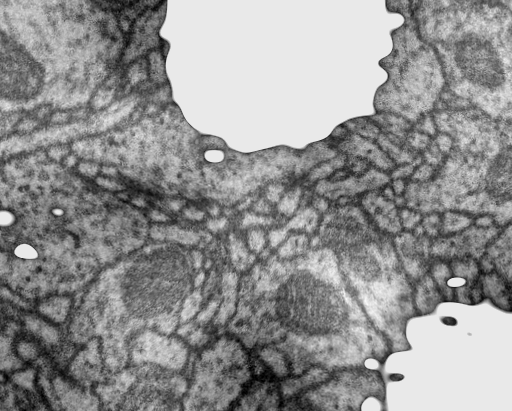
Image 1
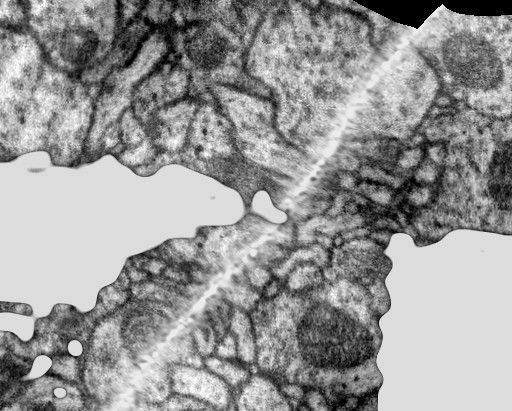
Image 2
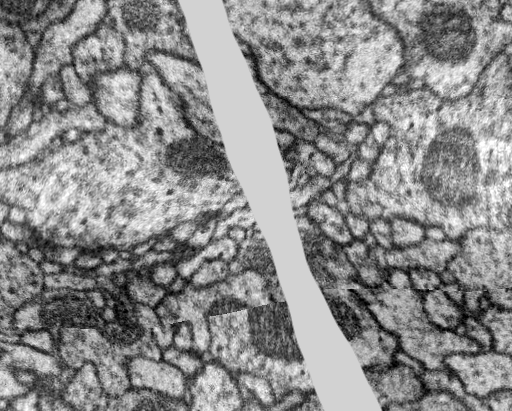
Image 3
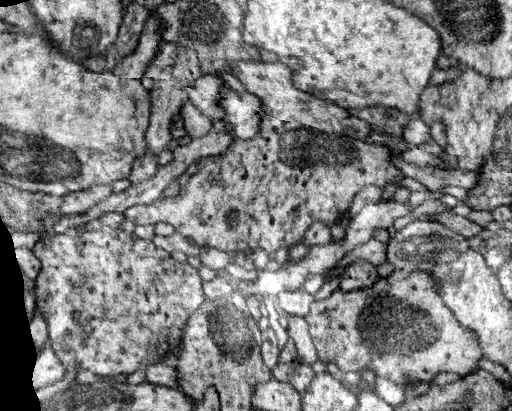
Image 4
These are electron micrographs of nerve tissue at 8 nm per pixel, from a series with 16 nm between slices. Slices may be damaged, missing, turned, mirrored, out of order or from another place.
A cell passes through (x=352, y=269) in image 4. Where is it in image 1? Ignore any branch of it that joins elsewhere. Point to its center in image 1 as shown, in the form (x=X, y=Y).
(x=295, y=245)

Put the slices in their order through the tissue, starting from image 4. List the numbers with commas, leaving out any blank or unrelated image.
4, 2, 3, 1

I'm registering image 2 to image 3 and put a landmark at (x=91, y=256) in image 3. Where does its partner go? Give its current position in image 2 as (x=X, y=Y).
(x=178, y=270)

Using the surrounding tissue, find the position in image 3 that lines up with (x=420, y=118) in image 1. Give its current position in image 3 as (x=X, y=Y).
(x=360, y=108)

